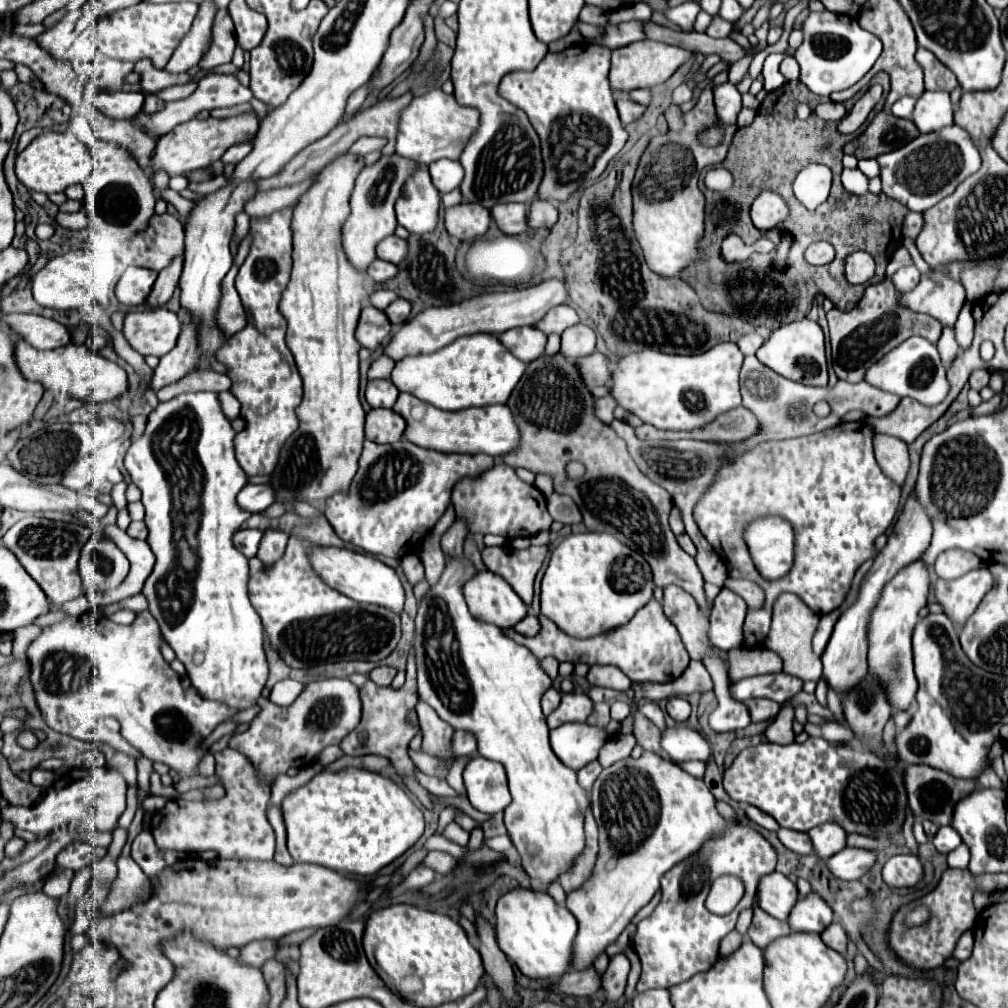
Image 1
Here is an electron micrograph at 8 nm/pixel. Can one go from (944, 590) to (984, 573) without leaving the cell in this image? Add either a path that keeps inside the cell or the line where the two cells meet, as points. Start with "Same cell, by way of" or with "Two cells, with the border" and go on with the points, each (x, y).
Same cell, by way of (944, 591), (975, 591)

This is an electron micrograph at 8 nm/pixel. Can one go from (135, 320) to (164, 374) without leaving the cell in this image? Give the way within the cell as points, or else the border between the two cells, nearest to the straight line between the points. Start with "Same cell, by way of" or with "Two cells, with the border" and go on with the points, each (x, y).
Two cells, with the border (160, 358), (169, 353), (169, 351), (172, 351), (175, 345), (178, 345), (178, 340), (182, 333), (182, 321), (178, 313)

